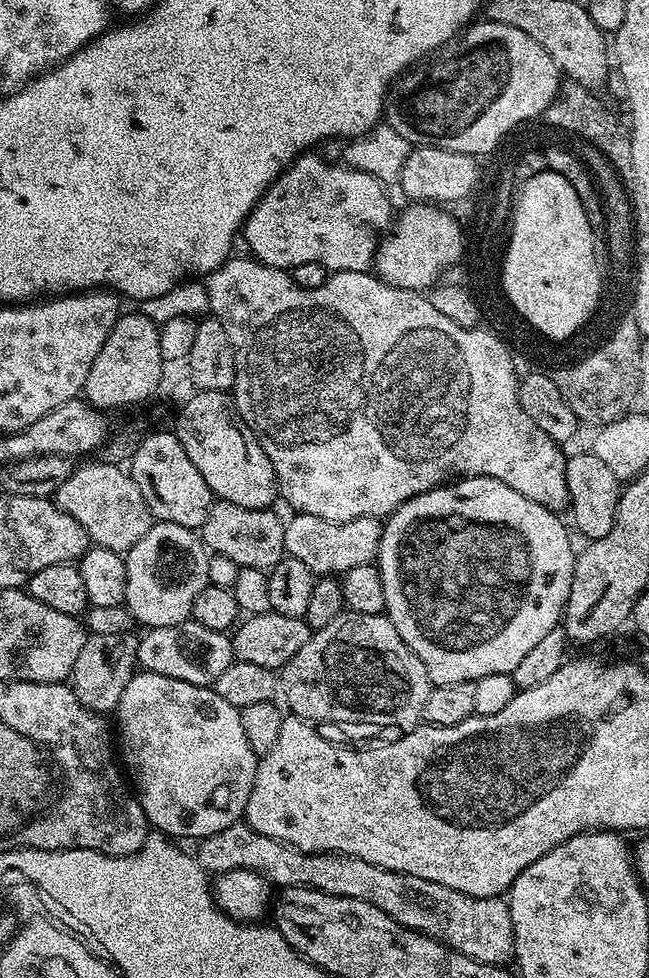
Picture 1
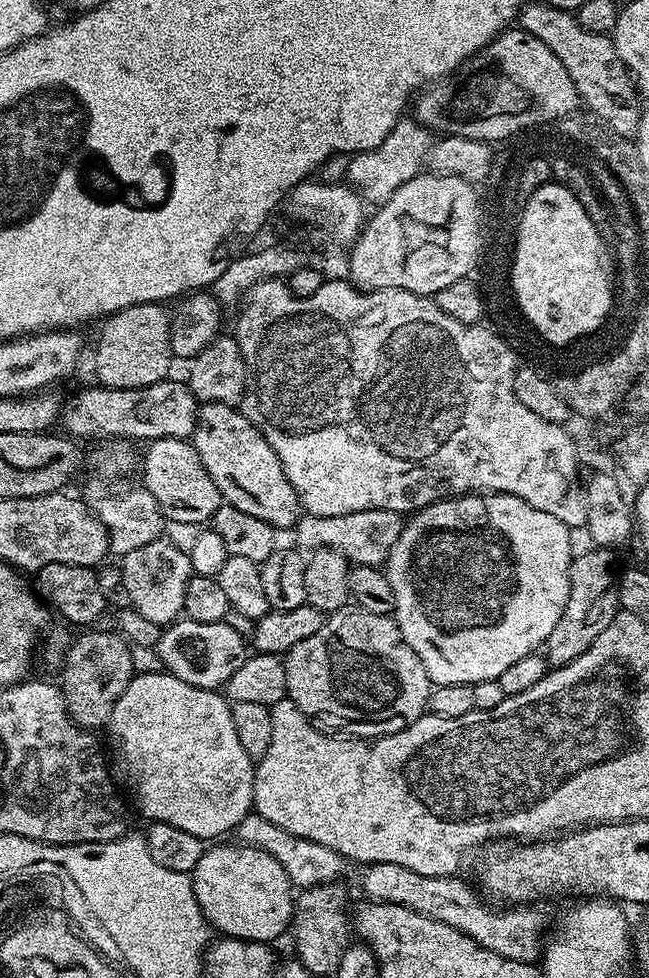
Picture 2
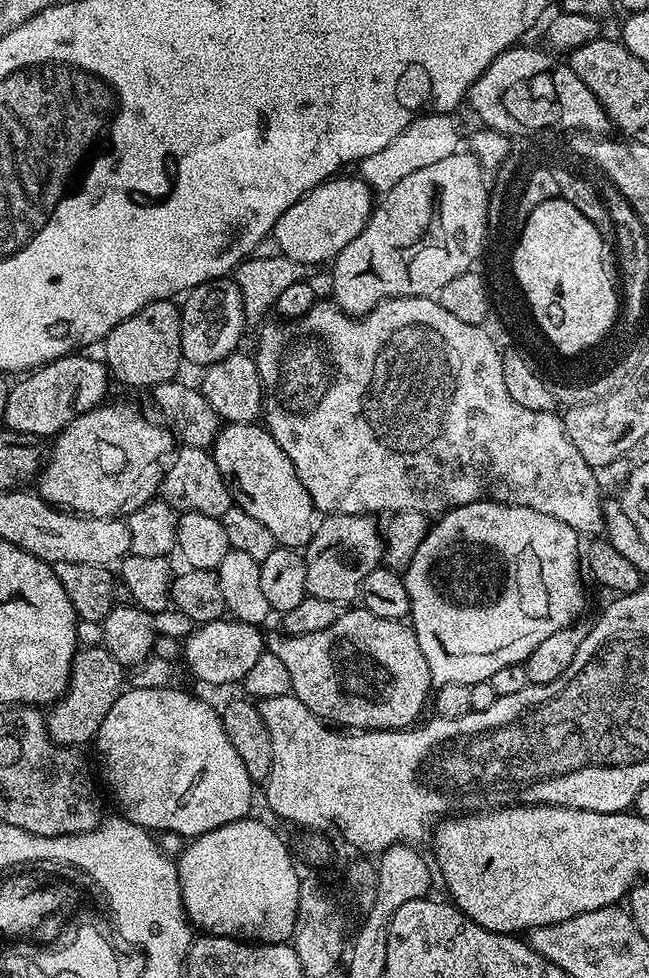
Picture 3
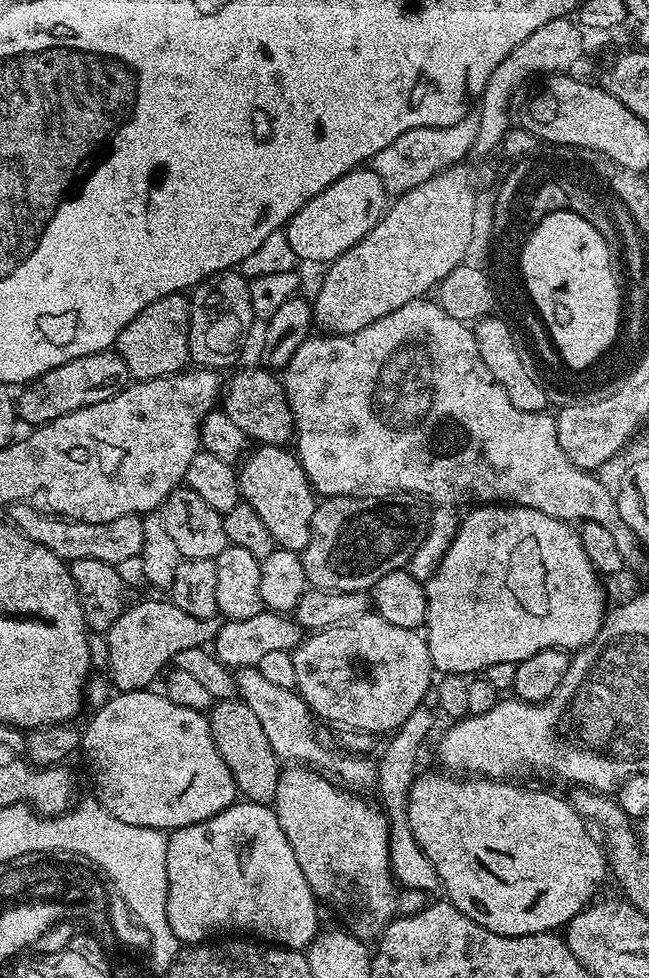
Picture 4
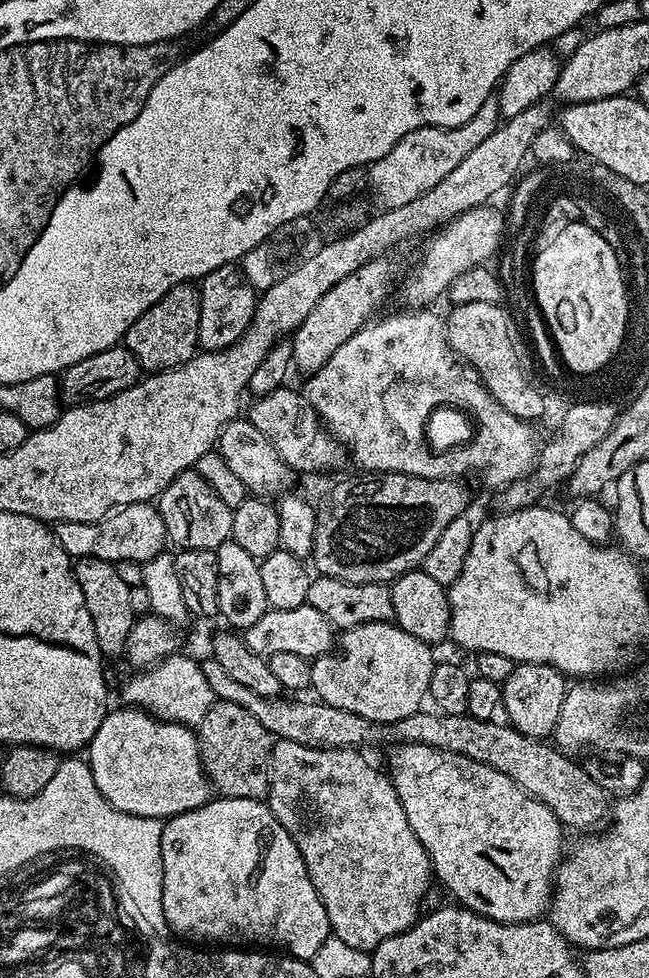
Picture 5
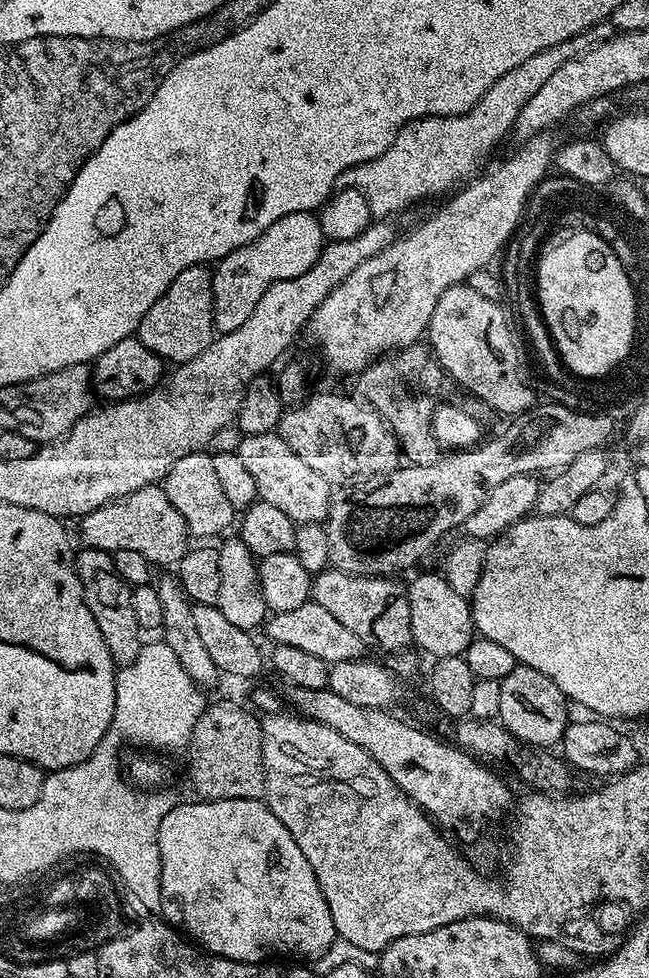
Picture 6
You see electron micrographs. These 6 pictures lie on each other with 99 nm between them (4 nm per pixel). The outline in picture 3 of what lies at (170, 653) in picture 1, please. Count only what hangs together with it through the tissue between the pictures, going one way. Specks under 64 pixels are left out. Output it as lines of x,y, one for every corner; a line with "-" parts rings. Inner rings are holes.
225,618
215,620
209,624
201,624
193,627
182,640
183,643
183,663
188,663
188,668
201,680
204,684
236,684
239,685
246,674
250,674
254,662
258,662
258,658
266,651
264,644
264,636
259,627
255,624
247,624
241,620

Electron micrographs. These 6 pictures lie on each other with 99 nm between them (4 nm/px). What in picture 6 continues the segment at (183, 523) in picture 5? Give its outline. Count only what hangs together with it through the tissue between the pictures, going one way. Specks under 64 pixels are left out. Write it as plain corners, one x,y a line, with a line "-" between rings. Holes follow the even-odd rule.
207,451
191,452
186,458
178,458
174,466
164,475
162,487
166,498
174,502
174,510
182,514
189,533
196,536
220,536
223,537
228,527
233,527
237,519
237,509
230,506
230,501
222,491
218,482
218,473
214,471
212,456

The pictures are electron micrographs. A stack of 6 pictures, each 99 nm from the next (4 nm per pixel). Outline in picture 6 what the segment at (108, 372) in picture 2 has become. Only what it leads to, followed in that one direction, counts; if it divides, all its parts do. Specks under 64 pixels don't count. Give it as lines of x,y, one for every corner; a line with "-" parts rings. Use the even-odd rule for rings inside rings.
195,264
182,270
182,274
170,282
166,294
162,294
162,298
158,298
158,302
146,310
135,335
142,346
146,346
146,350
158,354
161,360
175,366
190,362
190,358
198,358
198,354
210,346
214,339
213,322
212,274
207,267

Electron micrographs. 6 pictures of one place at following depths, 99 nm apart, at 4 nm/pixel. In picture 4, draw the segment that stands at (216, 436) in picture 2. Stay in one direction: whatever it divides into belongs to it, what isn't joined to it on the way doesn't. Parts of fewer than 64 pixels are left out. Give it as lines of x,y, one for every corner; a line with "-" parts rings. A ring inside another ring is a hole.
261,444
253,449
253,452
251,449
243,457
238,468
243,503
254,506
262,522
266,522
270,534
274,534
279,547
303,553
310,542
312,519
318,503
317,493
304,473
304,467
300,465
295,451
278,444

